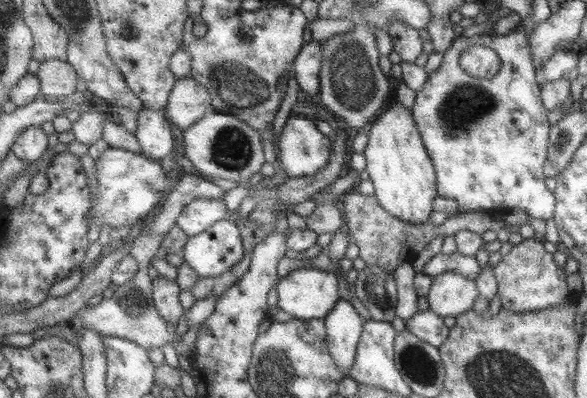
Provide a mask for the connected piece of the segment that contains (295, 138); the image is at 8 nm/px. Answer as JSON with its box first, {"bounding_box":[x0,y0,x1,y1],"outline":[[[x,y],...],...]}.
{"bounding_box":[278,113,331,178],"outline":[[[290,113],[278,138],[280,167],[288,178],[309,176],[322,169],[330,157],[331,137],[316,129],[316,120]]]}

